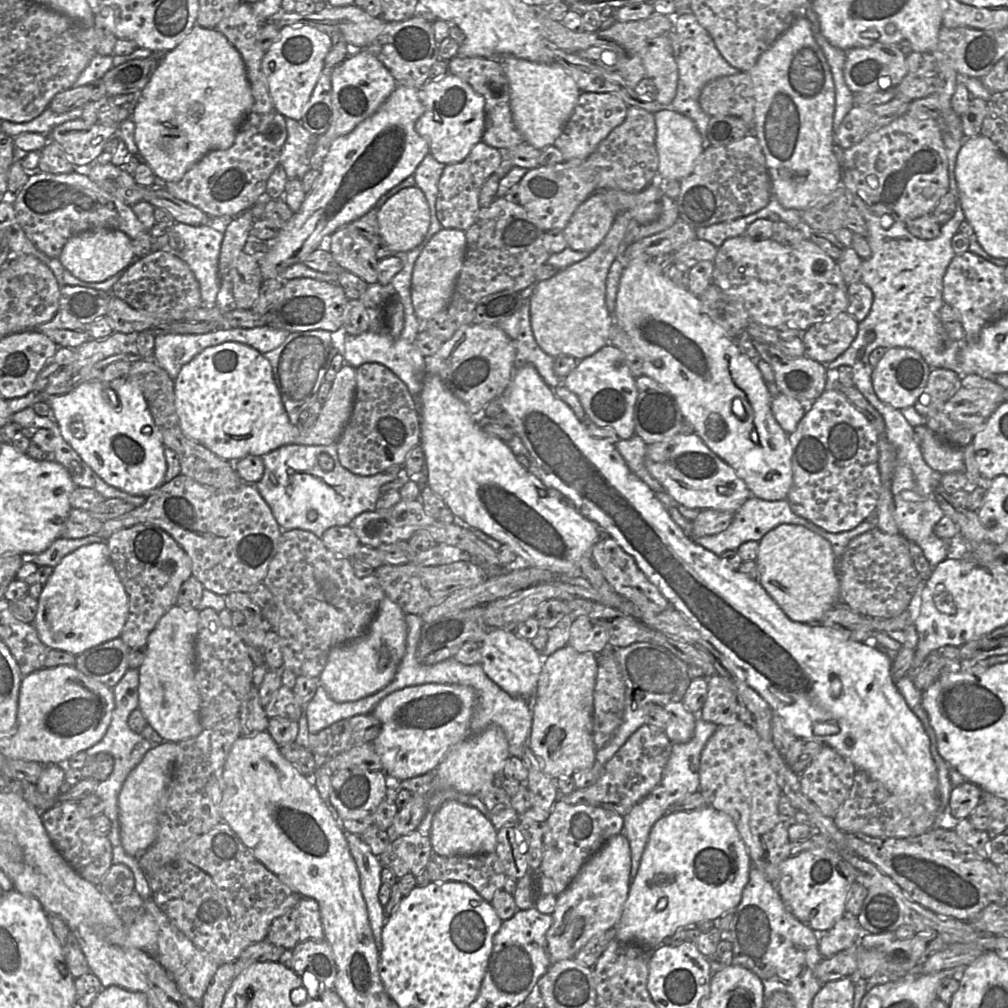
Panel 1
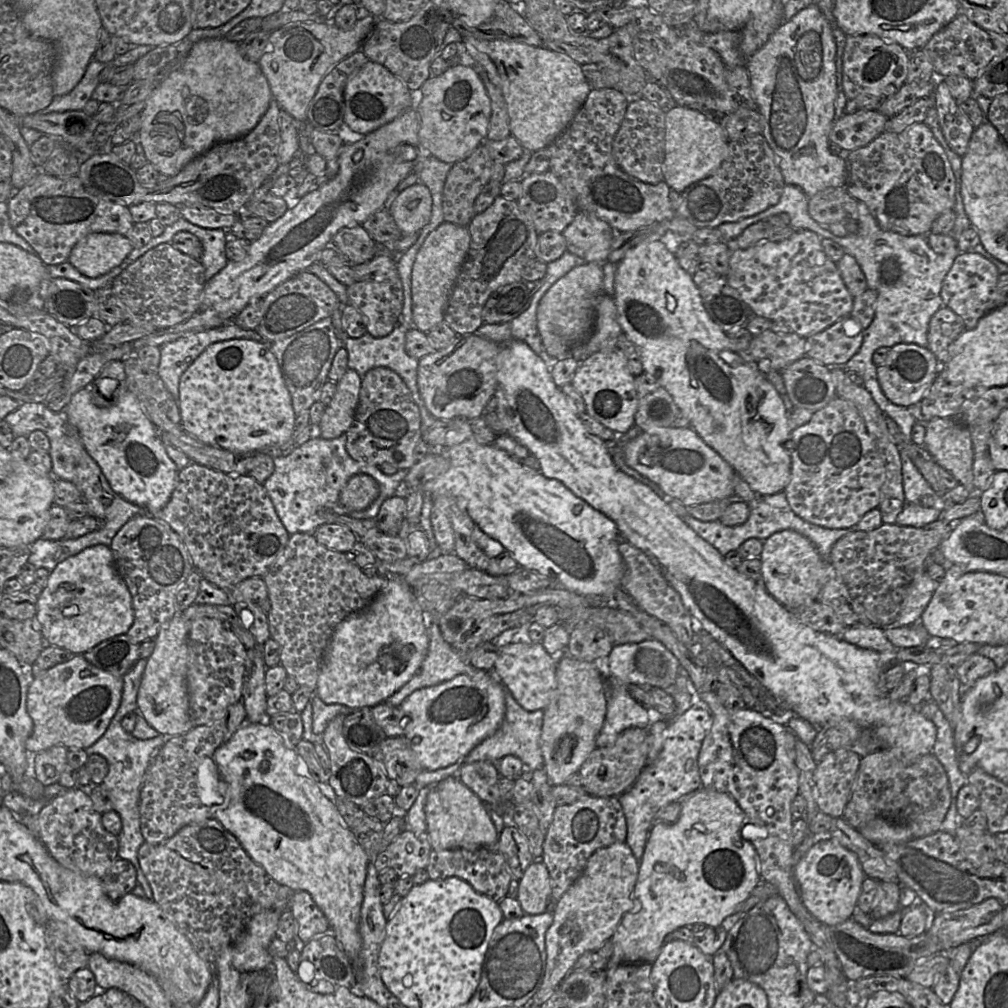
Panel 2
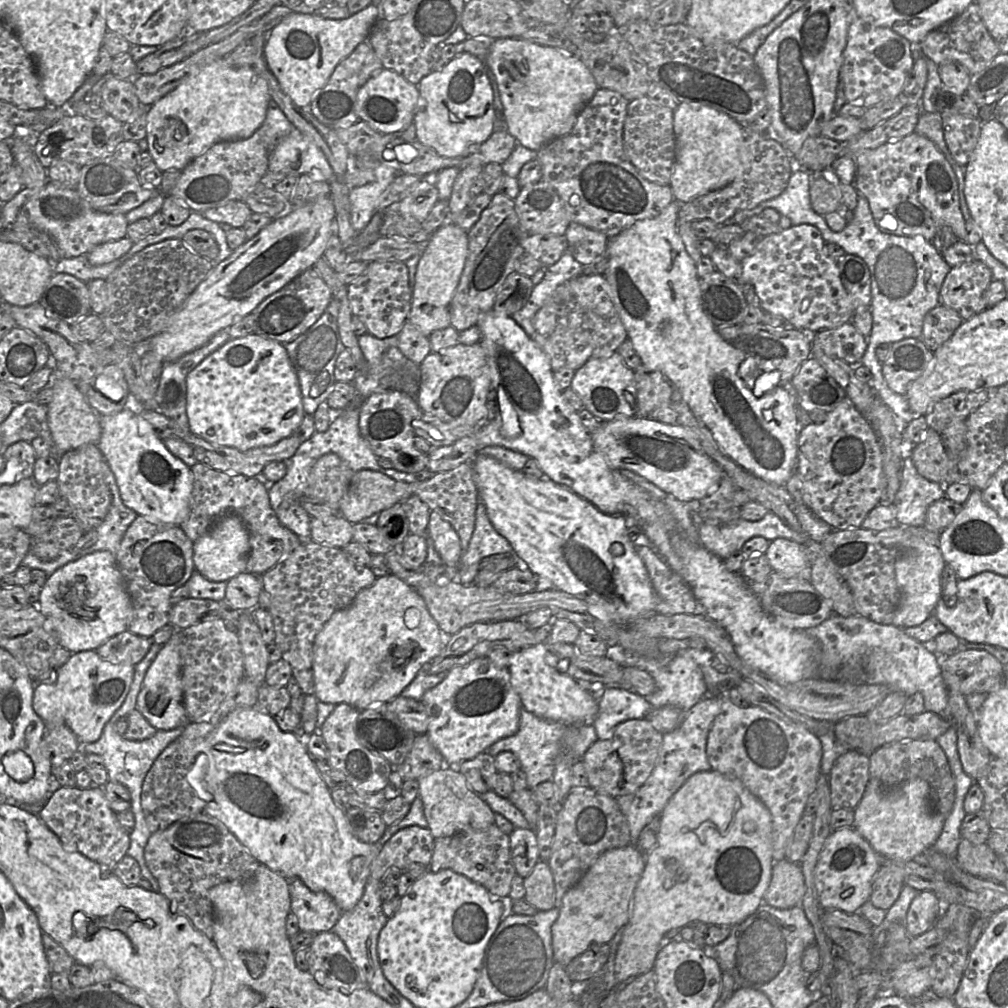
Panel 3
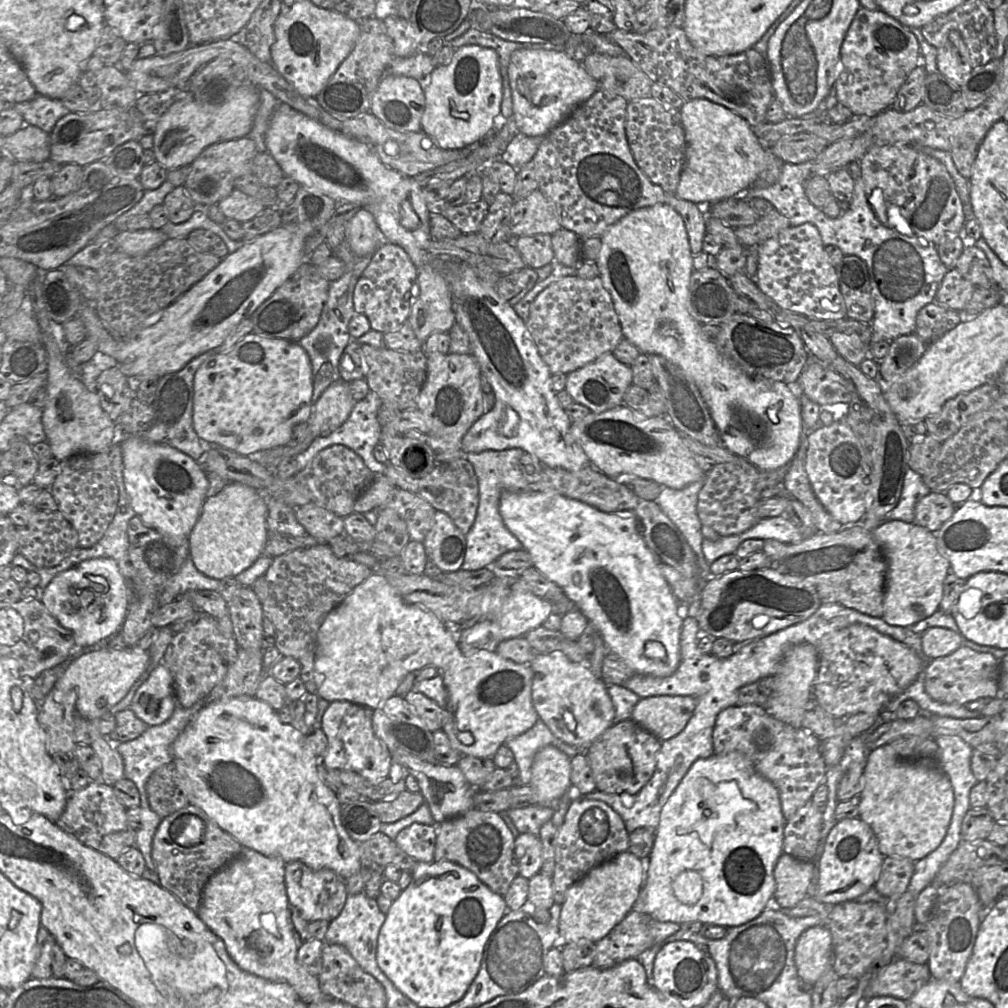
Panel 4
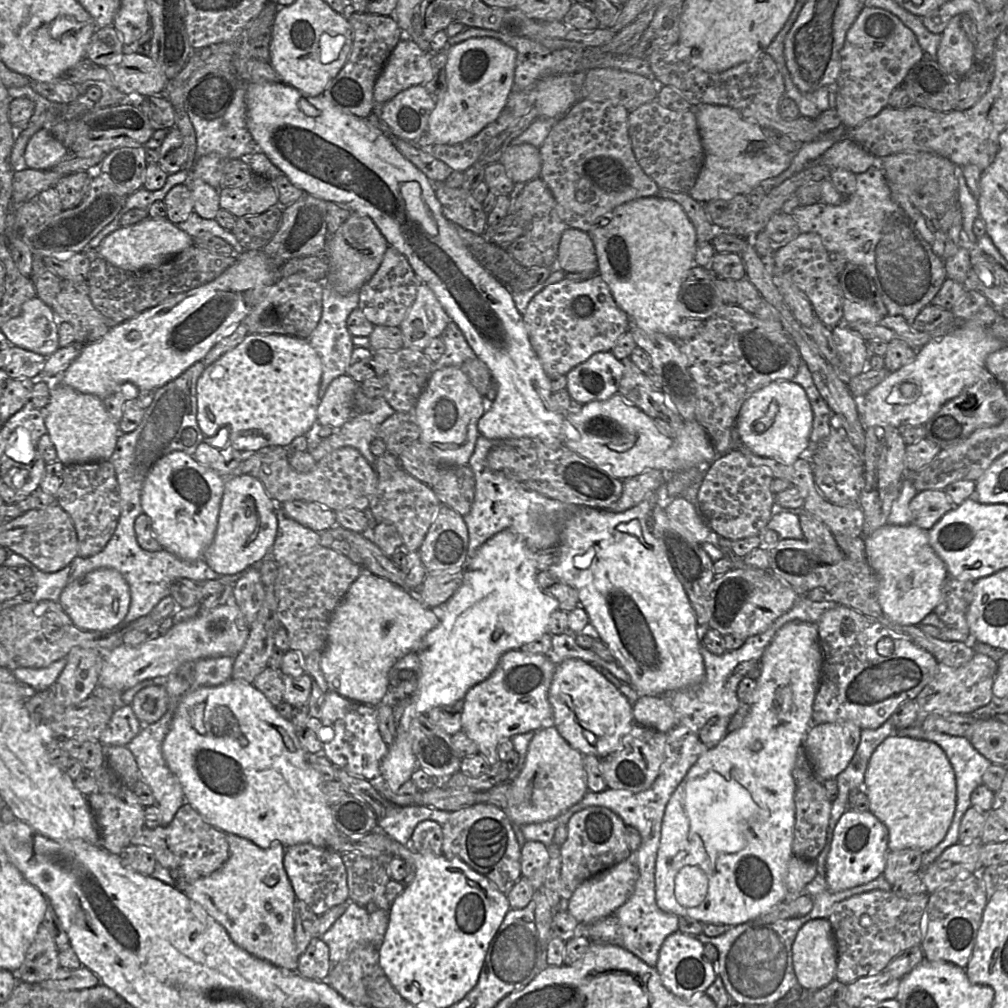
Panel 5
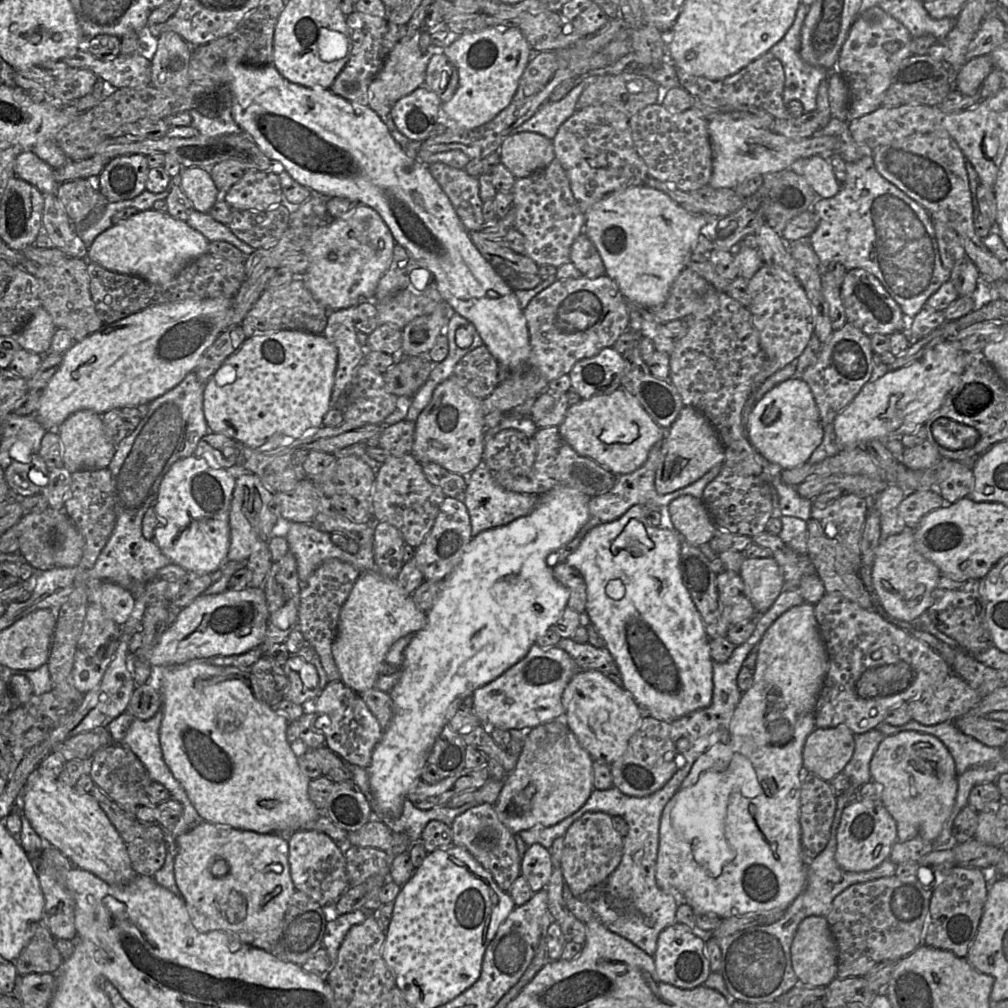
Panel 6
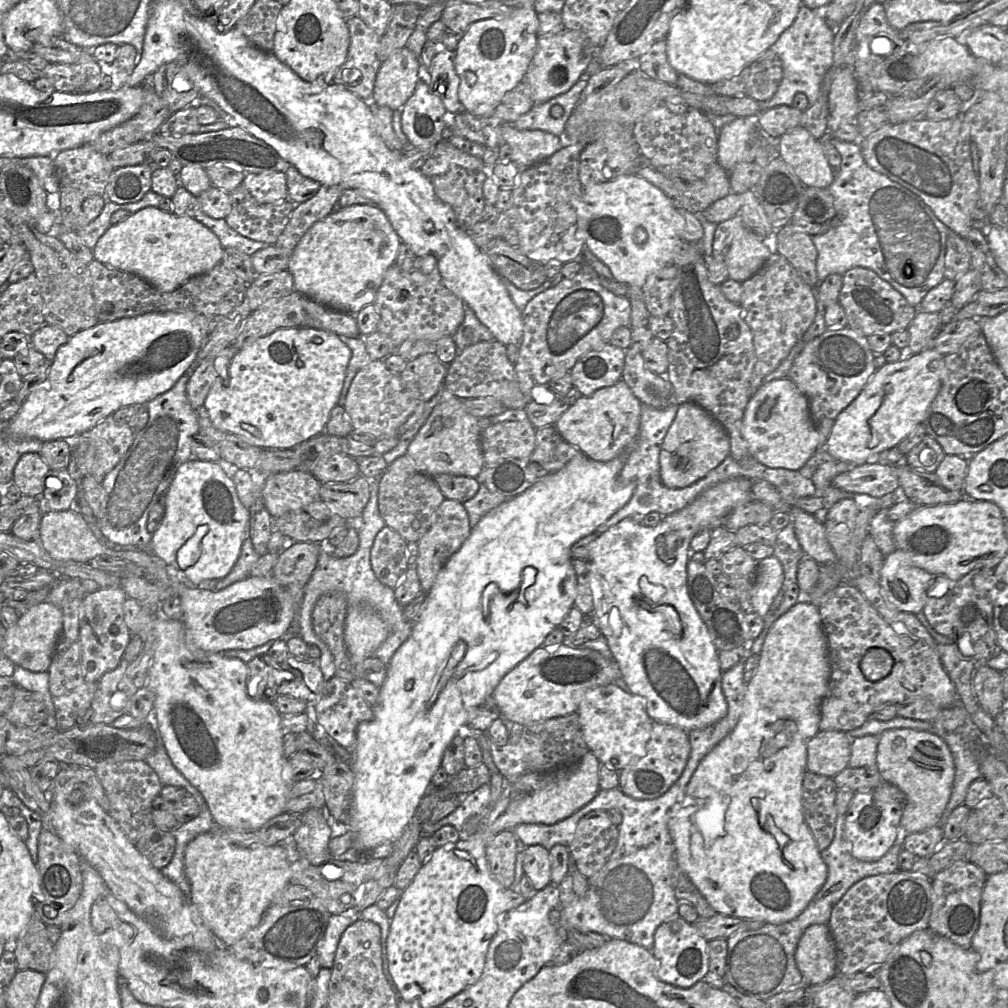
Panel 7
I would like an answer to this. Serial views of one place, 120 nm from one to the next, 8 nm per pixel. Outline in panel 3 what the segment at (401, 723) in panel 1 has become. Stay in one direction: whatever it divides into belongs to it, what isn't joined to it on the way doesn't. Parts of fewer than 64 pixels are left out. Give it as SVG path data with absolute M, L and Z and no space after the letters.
M486 657L451 669L442 682L424 693L421 702L428 715L426 734L448 766L457 766L462 761L473 759L498 740L513 736L519 729L522 705L511 684L509 670L495 666Z

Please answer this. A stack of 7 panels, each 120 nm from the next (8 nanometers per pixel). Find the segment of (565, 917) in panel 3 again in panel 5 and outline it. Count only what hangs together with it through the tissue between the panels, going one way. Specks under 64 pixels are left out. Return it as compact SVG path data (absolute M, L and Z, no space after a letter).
M631 858L626 859L581 883L568 900L567 911L580 925L591 924L613 914L631 895L638 878L638 869Z

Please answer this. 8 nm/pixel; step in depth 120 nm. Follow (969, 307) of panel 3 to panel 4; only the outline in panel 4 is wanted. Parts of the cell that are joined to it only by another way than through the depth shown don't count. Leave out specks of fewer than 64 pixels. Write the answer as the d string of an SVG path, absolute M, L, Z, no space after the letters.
M957 268L950 269L944 276L936 293L936 302L955 311L964 311L975 288Z

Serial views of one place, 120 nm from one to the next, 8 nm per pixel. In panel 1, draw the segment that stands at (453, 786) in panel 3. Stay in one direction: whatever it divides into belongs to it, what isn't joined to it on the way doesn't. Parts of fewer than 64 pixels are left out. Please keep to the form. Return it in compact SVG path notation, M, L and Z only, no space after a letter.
M449 800L434 814L429 838L435 854L445 857L472 856L495 852L497 832L492 822L478 809Z

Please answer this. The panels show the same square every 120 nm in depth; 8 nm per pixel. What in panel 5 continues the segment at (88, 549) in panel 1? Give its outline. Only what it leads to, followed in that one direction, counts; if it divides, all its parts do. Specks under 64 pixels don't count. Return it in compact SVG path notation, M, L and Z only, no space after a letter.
M101 568L67 585L58 602L76 627L87 631L112 630L123 622L128 613L130 588L117 570Z

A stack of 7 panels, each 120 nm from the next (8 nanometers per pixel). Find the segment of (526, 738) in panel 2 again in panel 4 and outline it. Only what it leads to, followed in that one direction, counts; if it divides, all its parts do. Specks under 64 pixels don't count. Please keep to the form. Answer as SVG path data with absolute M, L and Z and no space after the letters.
M540 719L525 733L511 738L505 744L514 754L514 761L519 767L519 775L514 779L514 786L525 786L531 781L532 765L536 753L545 746L554 746L570 758L584 750L568 745L554 736Z

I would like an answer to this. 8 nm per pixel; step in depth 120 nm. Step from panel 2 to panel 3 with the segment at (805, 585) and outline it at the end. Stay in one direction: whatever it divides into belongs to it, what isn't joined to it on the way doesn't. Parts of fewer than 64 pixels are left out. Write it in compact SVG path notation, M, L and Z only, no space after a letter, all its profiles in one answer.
M777 538L769 543L765 555L772 570L783 577L809 581L809 562L803 545L785 538Z

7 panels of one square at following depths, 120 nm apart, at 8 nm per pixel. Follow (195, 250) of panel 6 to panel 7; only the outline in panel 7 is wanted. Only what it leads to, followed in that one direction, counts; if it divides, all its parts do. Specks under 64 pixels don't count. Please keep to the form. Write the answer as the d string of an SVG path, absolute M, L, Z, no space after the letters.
M145 207L123 222L112 225L93 249L94 259L113 269L133 273L162 292L171 292L192 277L213 269L222 260L224 248L218 237L193 217L177 216L158 207Z

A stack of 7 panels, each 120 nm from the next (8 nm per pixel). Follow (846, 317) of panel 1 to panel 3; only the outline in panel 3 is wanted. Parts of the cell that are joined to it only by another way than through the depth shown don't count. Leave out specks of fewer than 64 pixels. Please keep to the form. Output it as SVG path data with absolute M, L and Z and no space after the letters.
M852 322L840 327L821 330L811 336L811 346L818 346L830 357L836 357L848 365L856 366L867 348L867 340Z

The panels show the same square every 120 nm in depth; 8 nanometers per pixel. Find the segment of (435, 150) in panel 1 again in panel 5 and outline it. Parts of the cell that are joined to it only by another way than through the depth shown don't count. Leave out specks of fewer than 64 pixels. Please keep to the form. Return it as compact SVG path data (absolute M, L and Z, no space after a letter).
M475 37L451 46L447 51L446 91L435 97L435 107L429 116L427 134L432 144L453 145L463 142L493 122L505 107L513 89L516 51L498 39Z

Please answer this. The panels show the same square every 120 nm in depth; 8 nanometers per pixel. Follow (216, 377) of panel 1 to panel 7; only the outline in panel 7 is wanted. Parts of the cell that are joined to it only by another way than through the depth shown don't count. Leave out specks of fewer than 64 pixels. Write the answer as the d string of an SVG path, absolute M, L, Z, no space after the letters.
M310 327L280 328L235 353L227 368L227 378L217 377L203 406L213 425L263 449L290 449L325 432L331 410L338 404L350 348L339 335Z

